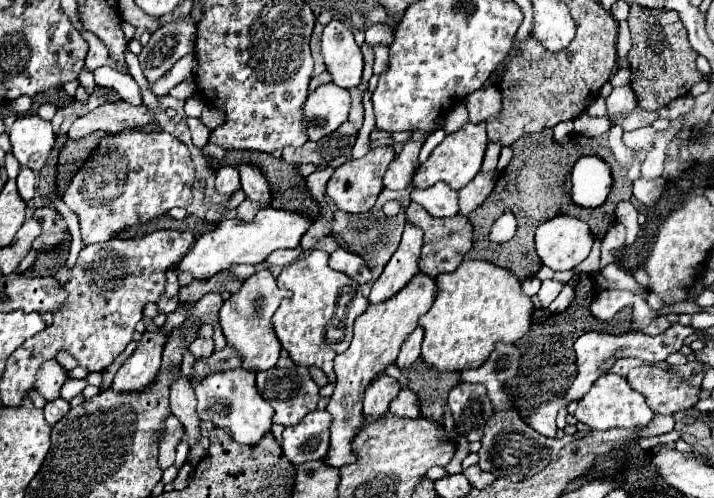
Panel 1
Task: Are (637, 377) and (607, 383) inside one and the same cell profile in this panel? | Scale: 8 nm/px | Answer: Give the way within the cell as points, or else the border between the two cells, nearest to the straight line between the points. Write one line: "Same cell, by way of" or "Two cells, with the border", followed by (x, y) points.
Two cells, with the border (625, 378), (631, 389), (644, 395), (648, 406), (655, 415)

